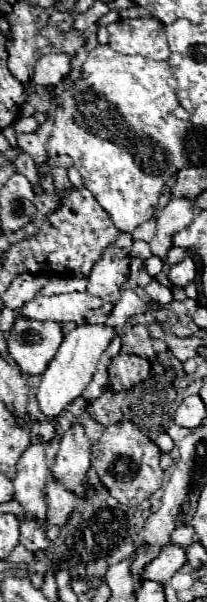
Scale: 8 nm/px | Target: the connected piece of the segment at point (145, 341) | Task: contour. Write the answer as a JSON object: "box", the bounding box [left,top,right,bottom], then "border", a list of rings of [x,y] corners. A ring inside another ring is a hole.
{"box":[121,324,157,364],"border":[[[143,324],[125,326],[121,352],[125,352],[125,354],[137,354],[137,356],[143,356],[143,358],[151,360],[153,364],[157,364],[157,354],[153,350],[151,336],[147,332],[147,326],[143,326]]]}

